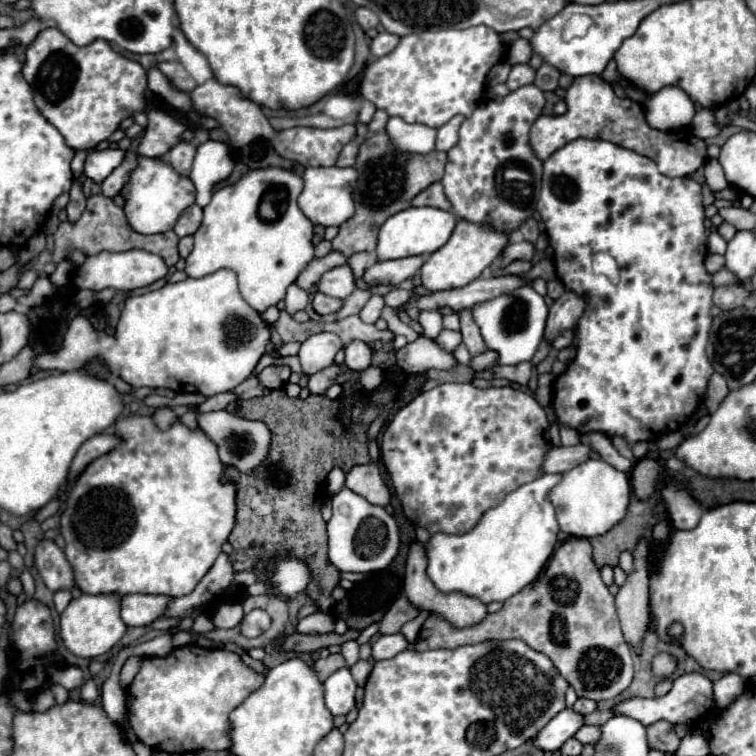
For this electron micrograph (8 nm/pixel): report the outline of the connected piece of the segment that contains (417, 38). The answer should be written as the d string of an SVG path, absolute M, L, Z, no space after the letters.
M471 26L465 30L445 28L403 36L393 52L373 60L365 68L361 96L389 116L403 118L407 124L441 128L455 114L473 114L483 102L487 72L505 54L507 46L501 36L487 26Z

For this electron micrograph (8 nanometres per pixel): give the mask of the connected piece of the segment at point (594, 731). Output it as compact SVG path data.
M581 726L575 736L581 744L593 744L595 740L599 740L599 728L597 726Z

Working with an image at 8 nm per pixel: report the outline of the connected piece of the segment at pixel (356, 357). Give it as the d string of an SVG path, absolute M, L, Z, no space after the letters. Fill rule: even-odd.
M353 340L345 346L345 364L351 370L365 370L371 364L371 350L363 340Z

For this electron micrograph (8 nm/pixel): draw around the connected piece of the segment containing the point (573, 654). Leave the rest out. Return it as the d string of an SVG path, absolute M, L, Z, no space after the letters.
M587 538L565 540L553 552L547 568L533 584L511 596L511 600L505 600L499 612L487 614L477 626L457 630L443 618L431 614L421 628L415 650L453 650L465 644L509 638L519 638L533 650L549 656L579 698L591 698L597 702L611 700L633 680L631 648L621 634L615 598L603 584L599 570L591 560L591 544Z

